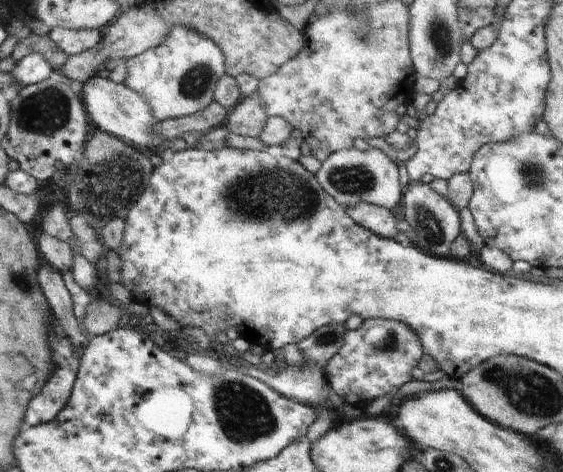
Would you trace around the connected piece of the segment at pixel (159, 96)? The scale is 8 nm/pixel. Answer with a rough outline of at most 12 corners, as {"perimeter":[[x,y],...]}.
{"perimeter":[[173,25],[123,85],[157,119],[203,111],[225,74],[219,45]]}

